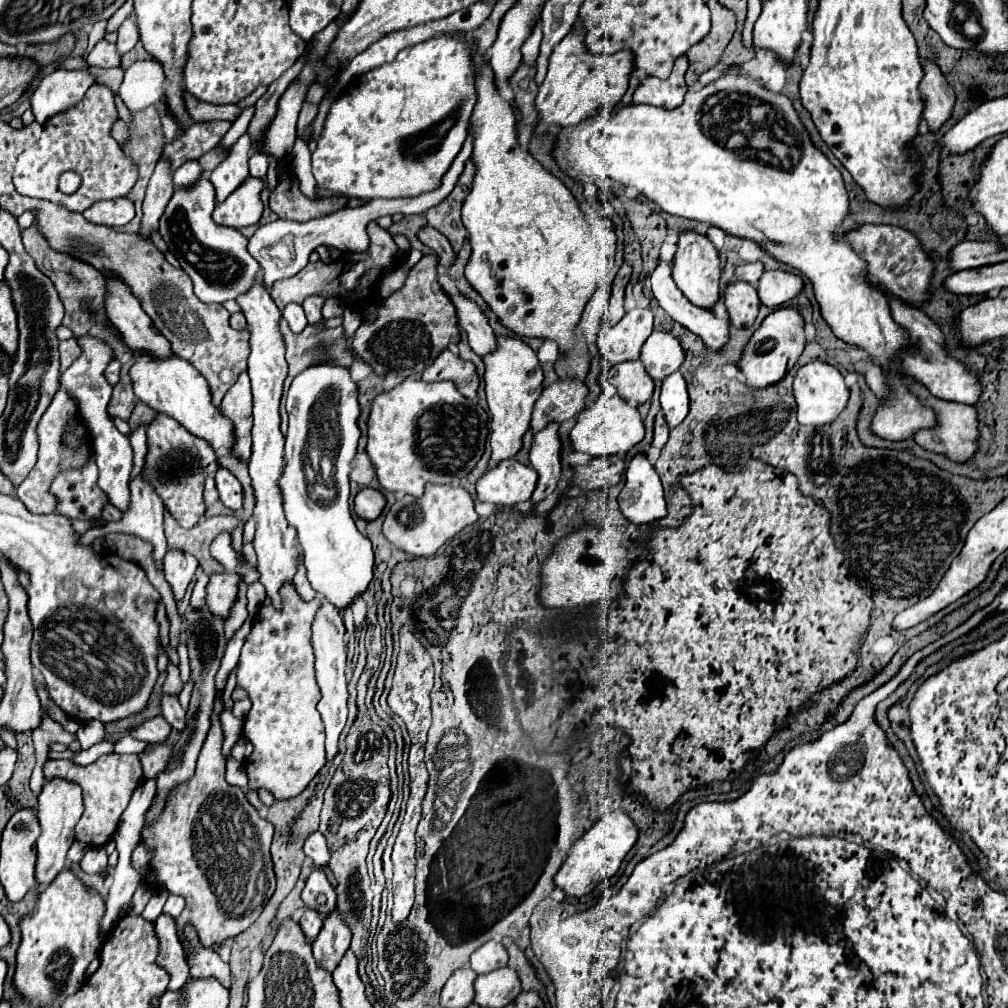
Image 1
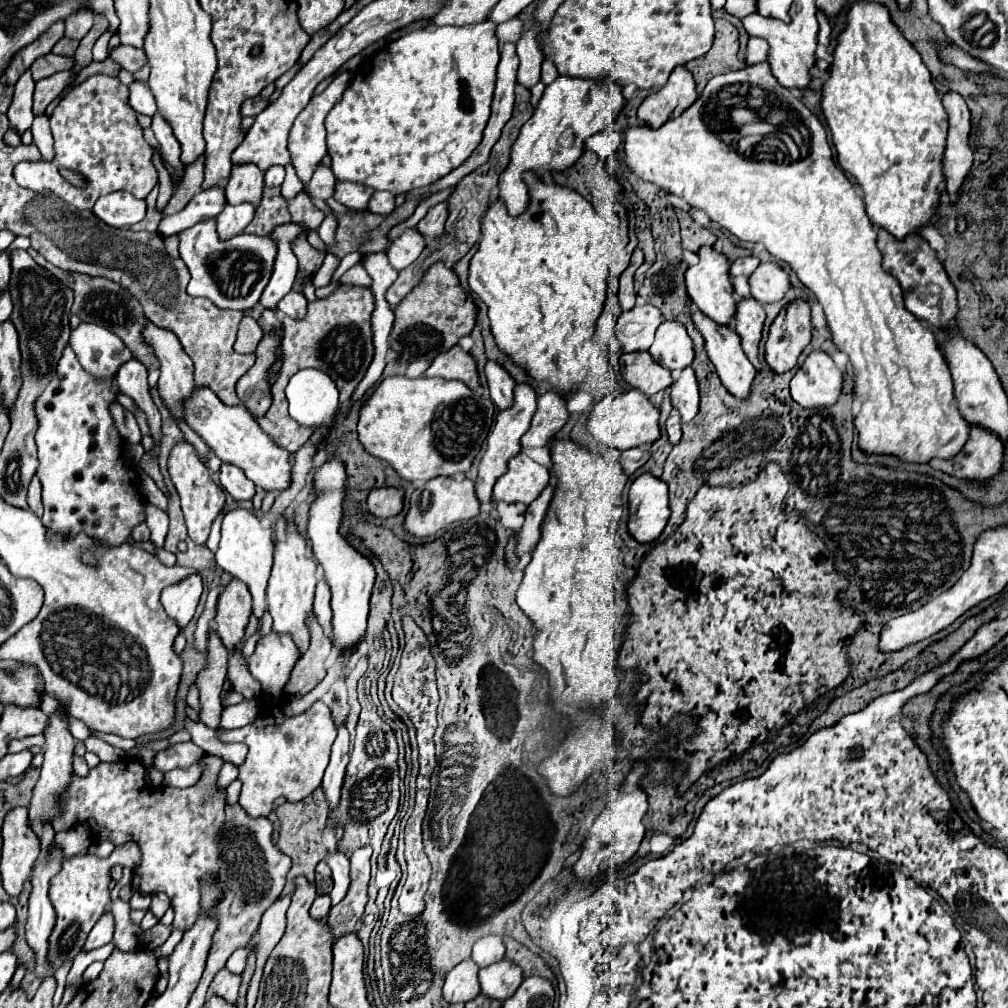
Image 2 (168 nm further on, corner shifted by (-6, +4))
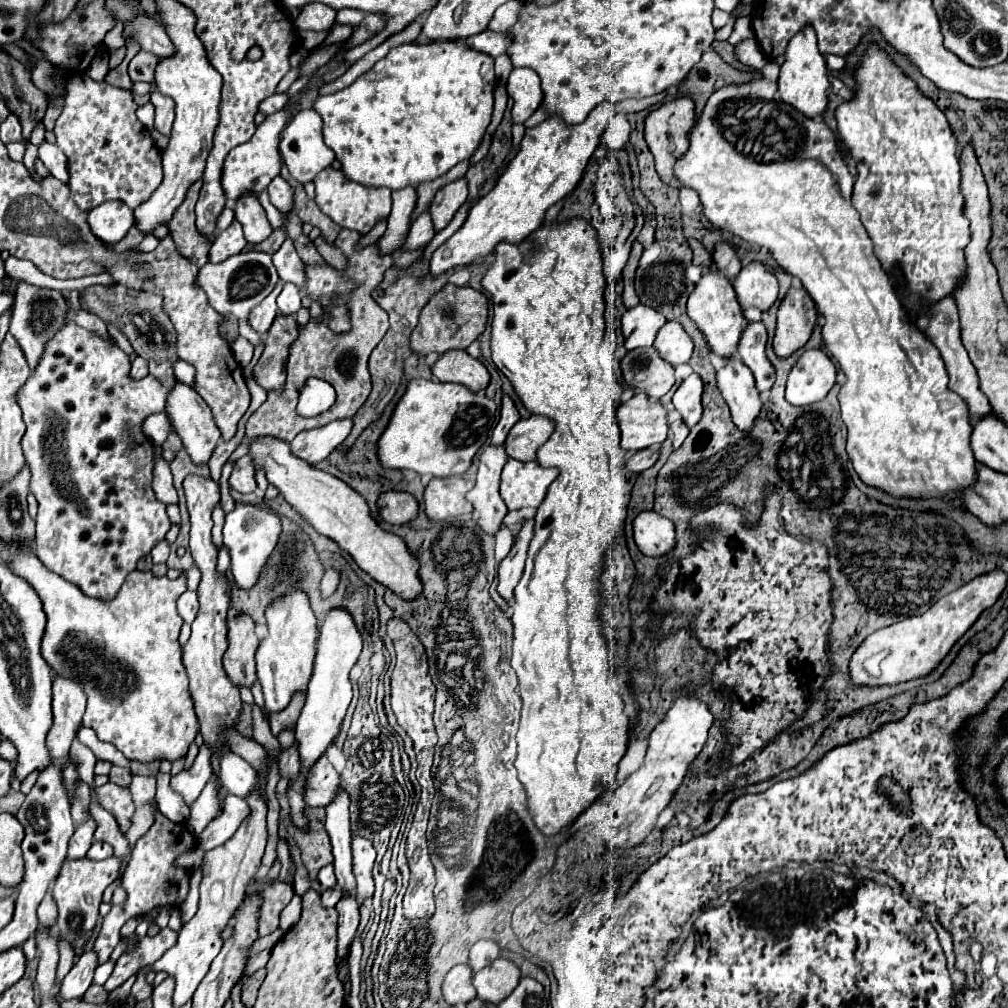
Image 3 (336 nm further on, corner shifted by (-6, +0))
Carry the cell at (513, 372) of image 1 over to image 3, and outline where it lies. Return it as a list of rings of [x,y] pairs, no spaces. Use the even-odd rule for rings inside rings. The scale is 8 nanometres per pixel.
[[[485,445],[479,457],[477,483],[467,493],[467,499],[471,501],[477,513],[477,525],[489,535],[499,533],[503,525],[503,517],[507,515],[507,505],[499,495],[499,477],[507,459],[509,457],[503,445],[501,447]]]

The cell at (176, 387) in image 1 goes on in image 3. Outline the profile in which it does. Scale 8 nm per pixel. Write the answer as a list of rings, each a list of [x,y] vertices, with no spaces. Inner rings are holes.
[[[271,437],[251,441],[249,453],[257,467],[265,467],[269,483],[275,485],[281,495],[285,495],[285,499],[307,519],[307,523],[311,523],[321,535],[333,539],[343,551],[347,551],[359,565],[359,569],[363,569],[371,579],[385,585],[405,601],[413,601],[421,595],[423,585],[417,573],[419,567],[415,555],[409,551],[401,537],[381,529],[375,523],[365,499],[357,491],[341,483],[337,477],[319,471],[313,465],[291,455],[289,443],[285,441],[277,441]]]

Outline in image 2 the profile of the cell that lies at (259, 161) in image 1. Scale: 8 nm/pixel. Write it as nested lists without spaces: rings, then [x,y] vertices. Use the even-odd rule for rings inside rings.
[[[273,165],[265,171],[265,187],[279,187],[283,183],[285,177],[285,169],[279,165]]]

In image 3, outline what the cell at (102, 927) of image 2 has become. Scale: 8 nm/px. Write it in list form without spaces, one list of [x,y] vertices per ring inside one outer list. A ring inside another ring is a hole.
[[[85,951],[81,959],[73,965],[69,975],[63,979],[61,985],[61,995],[65,999],[79,999],[85,995],[93,981],[93,971],[97,967],[97,955],[95,951]]]

